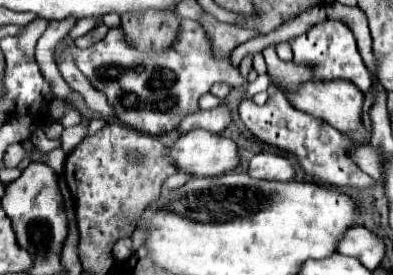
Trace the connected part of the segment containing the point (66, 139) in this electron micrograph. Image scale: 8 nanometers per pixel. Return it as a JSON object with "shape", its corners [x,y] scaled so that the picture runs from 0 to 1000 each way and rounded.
{"shape":[[[206,415],[206,451],[181,458],[181,465],[165,465],[160,487],[155,487],[155,538],[160,538],[160,545],[191,538],[191,531],[221,495],[221,458],[226,458],[226,444],[232,444],[232,429],[216,422],[216,415]]]}

